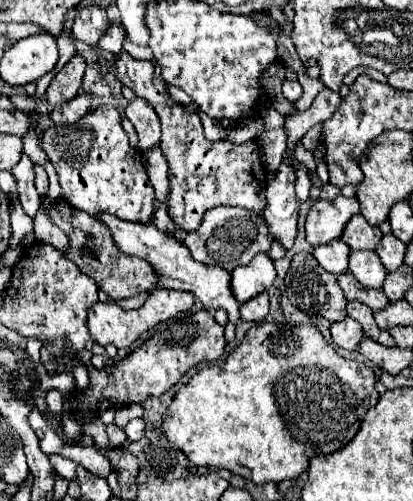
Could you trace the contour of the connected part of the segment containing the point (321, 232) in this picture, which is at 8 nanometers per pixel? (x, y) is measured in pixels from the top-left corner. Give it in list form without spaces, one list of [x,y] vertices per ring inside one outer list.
[[[338,194],[334,200],[316,200],[306,218],[306,240],[316,248],[340,238],[346,222],[360,212],[356,198]]]

